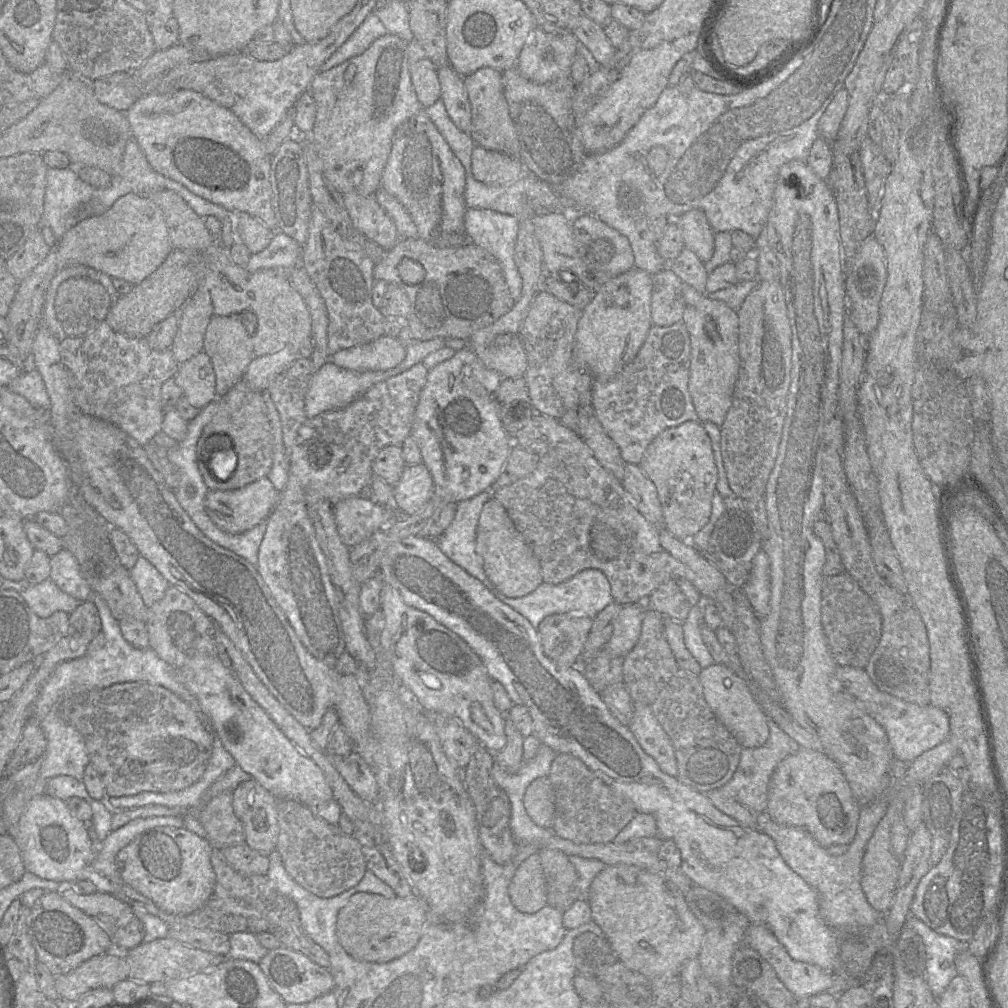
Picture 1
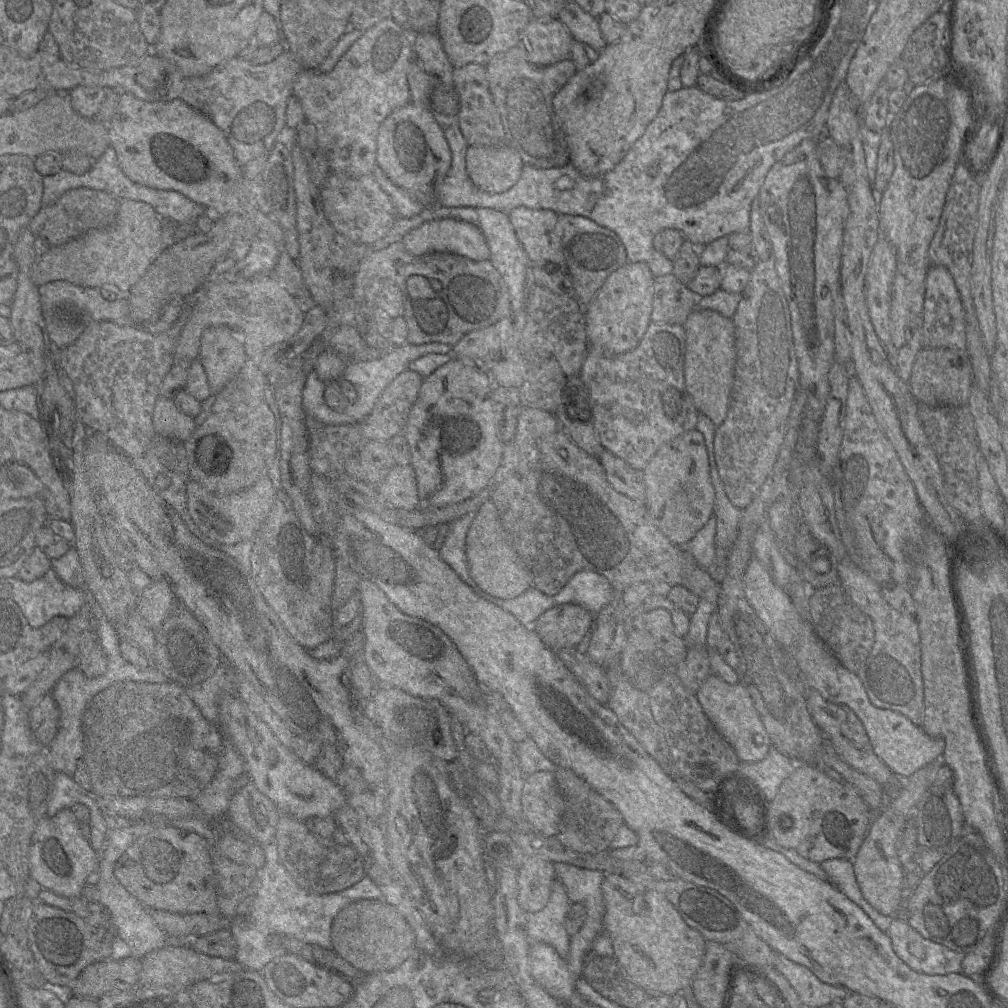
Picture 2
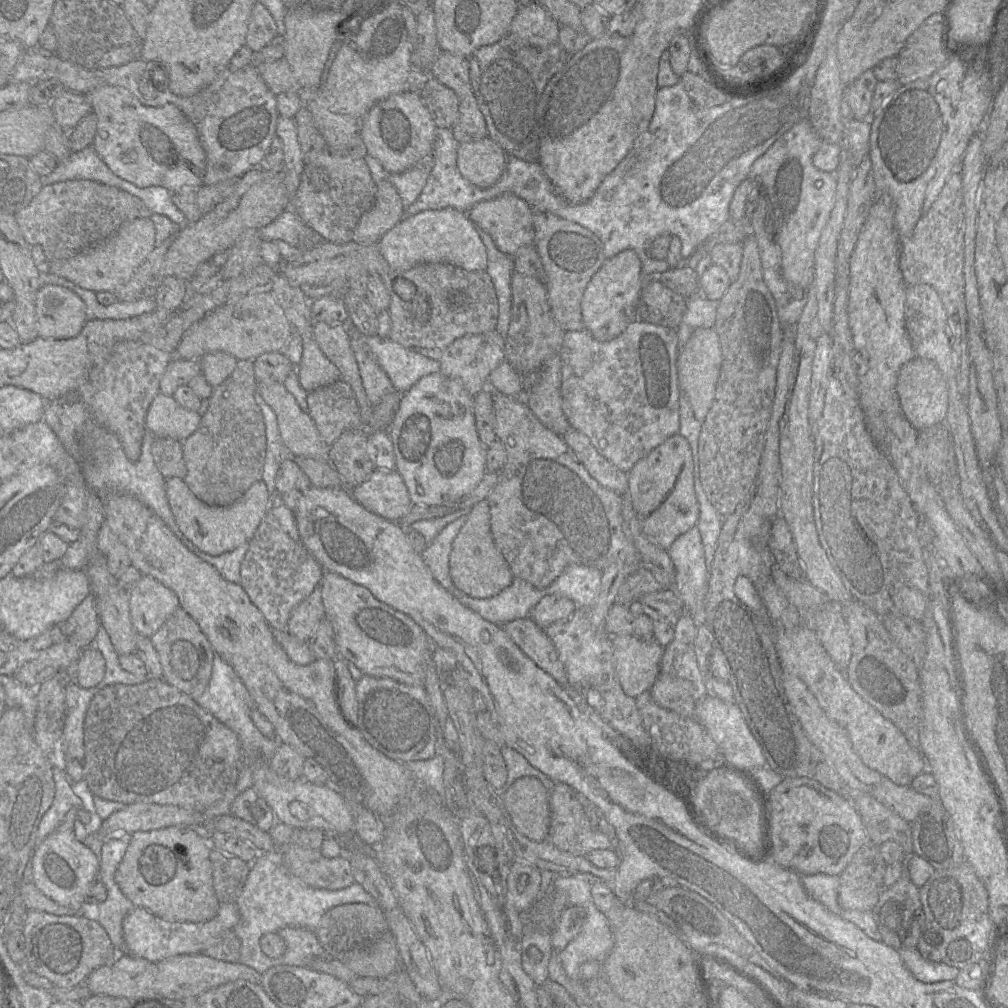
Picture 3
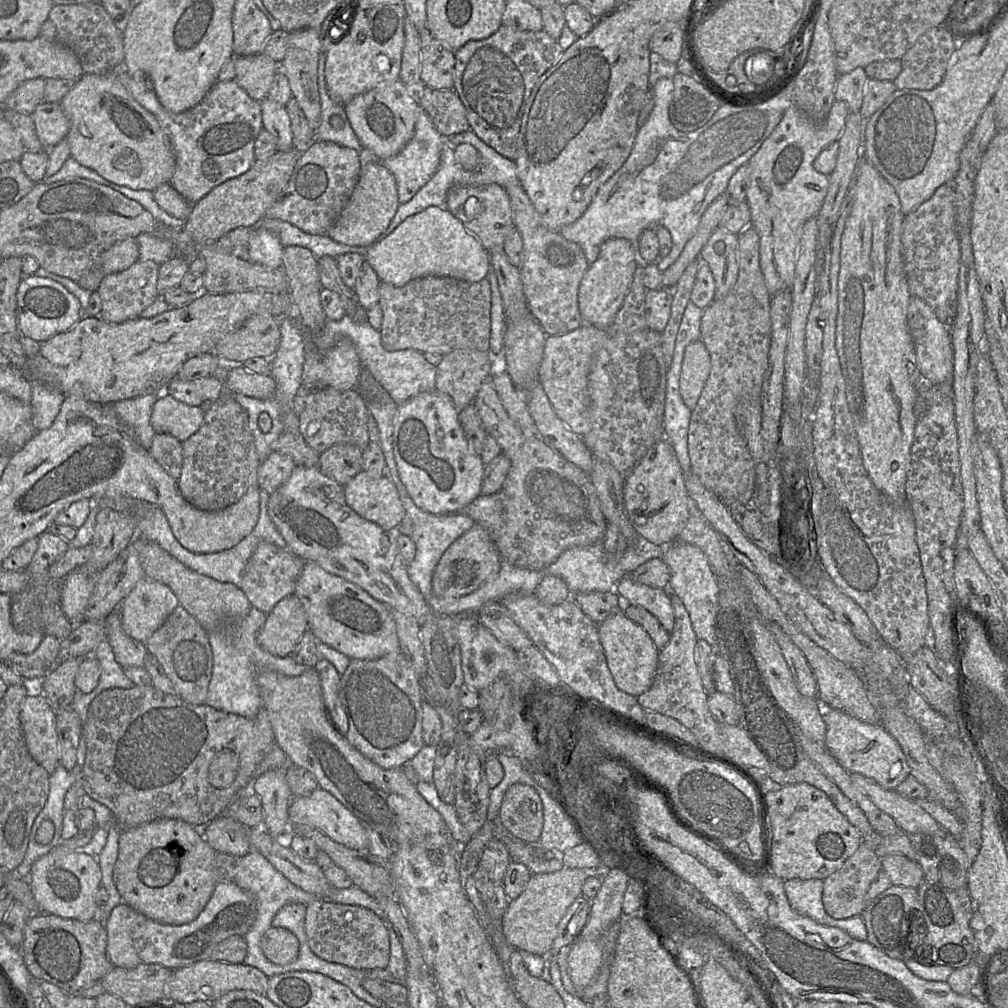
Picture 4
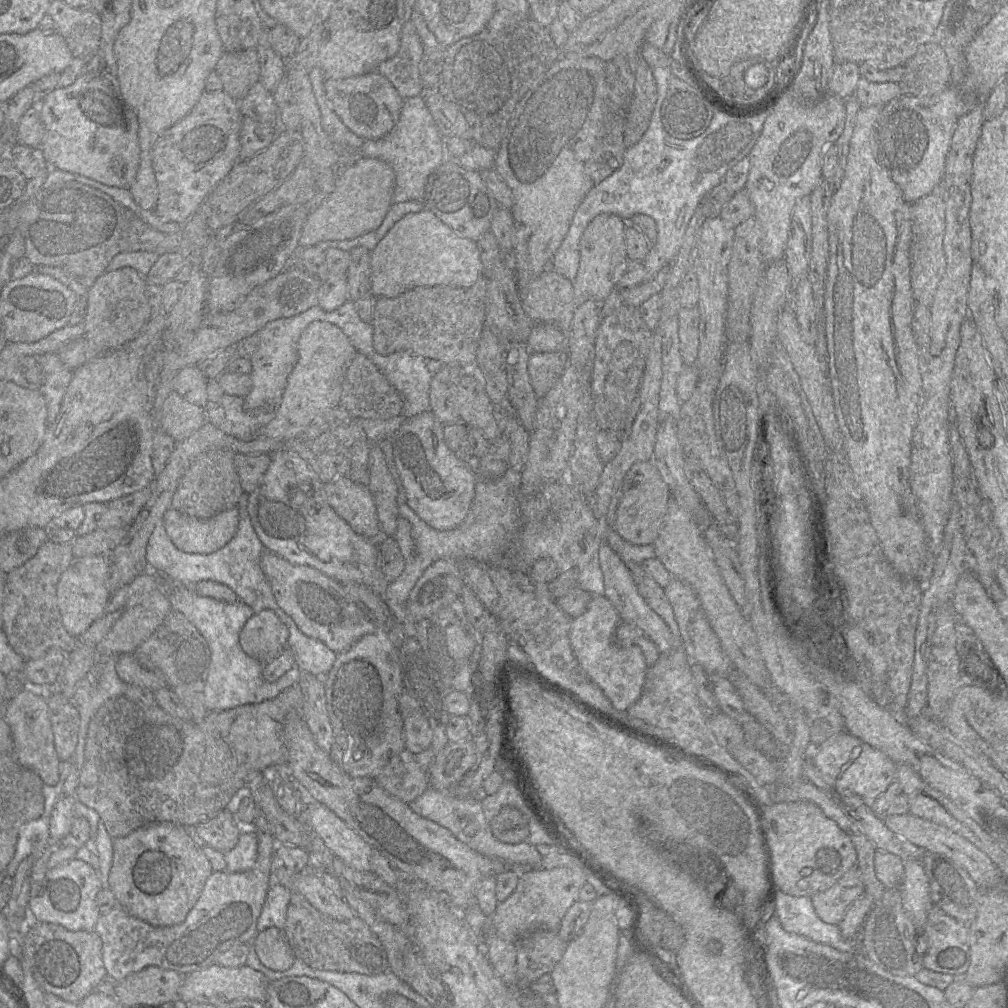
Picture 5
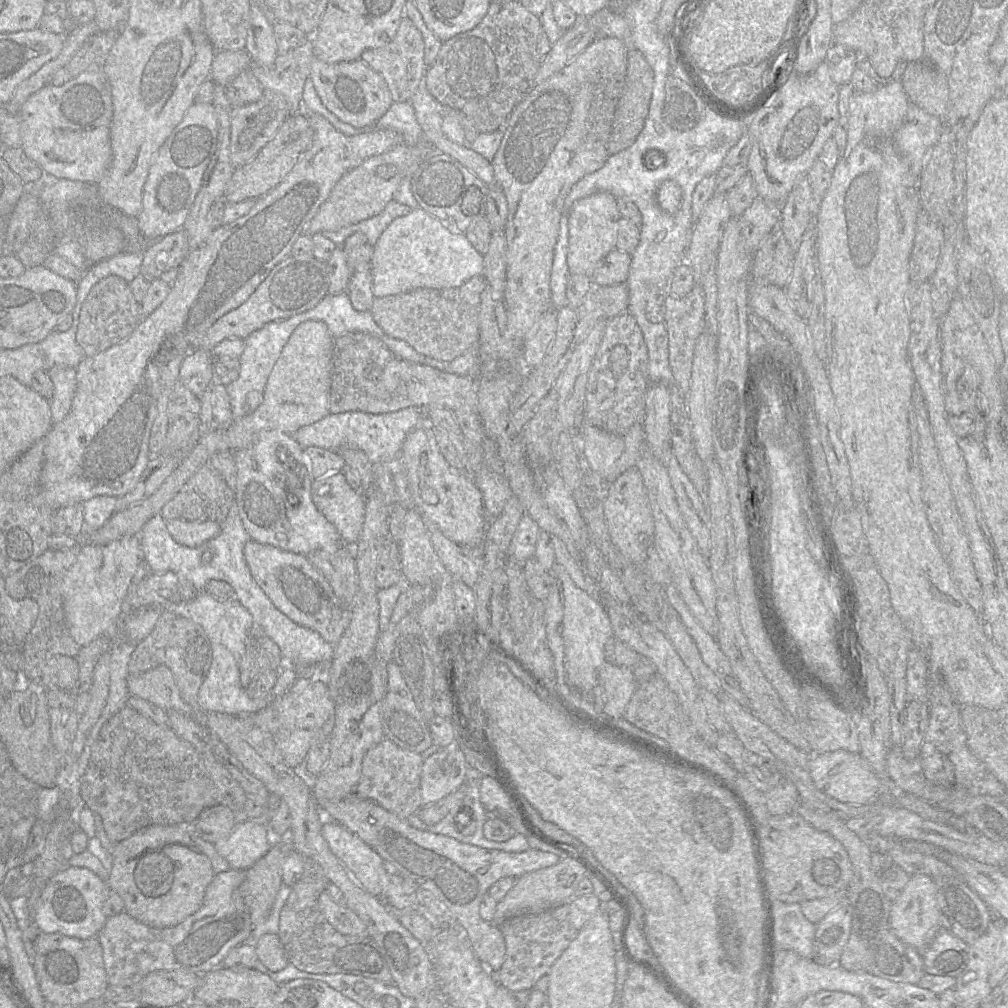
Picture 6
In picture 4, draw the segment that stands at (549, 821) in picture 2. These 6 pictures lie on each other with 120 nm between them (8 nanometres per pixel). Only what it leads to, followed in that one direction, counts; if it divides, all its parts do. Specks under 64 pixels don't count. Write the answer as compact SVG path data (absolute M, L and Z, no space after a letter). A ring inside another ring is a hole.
M515 783L502 800L500 821L515 837L526 843L537 843L544 826L544 809L535 788Z

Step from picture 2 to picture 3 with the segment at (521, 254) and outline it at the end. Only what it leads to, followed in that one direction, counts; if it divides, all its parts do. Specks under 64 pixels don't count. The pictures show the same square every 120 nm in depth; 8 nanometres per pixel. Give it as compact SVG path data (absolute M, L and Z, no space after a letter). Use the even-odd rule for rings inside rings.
M477 228L487 253L487 273L494 284L499 316L495 330L503 337L507 336L511 319L511 278L515 271L513 258L501 252L495 245L492 237L480 228Z

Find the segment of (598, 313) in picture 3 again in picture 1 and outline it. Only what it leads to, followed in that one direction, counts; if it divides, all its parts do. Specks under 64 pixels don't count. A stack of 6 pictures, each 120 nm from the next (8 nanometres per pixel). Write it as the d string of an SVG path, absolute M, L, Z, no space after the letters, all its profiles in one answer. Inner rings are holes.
M636 267L619 276L612 277L603 284L593 296L591 302L584 308L578 323L573 358L583 368L588 369L594 379L609 380L619 373L626 365L637 356L644 344L652 325L652 275Z

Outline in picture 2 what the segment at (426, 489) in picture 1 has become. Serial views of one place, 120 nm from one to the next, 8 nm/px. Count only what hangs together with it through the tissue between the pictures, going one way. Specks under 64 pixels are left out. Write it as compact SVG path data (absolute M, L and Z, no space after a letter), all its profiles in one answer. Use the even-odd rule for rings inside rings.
M411 465L395 466L376 485L377 492L391 506L403 509L416 509L419 503L415 471Z

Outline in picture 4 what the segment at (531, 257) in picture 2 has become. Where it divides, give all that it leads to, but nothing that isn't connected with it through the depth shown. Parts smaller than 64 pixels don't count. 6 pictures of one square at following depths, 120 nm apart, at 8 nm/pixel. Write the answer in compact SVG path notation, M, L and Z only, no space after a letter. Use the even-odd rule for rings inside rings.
M497 185L455 186L448 191L446 208L476 237L487 251L501 250L507 236L515 228L510 199L506 190Z

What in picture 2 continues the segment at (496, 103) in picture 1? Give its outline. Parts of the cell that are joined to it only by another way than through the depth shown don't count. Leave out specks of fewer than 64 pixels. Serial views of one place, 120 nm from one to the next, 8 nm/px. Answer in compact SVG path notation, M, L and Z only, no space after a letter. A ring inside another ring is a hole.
M470 63L453 70L453 87L459 97L456 115L460 131L469 146L505 145L505 129L489 90L486 66Z

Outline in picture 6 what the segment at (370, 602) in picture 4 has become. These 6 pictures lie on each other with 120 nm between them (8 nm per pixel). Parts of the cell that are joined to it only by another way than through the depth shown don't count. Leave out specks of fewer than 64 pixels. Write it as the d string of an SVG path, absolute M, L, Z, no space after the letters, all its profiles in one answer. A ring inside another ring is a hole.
M251 539L244 546L244 556L253 578L281 612L297 624L317 631L329 644L338 643L351 622L350 606L337 598L329 582L305 555Z

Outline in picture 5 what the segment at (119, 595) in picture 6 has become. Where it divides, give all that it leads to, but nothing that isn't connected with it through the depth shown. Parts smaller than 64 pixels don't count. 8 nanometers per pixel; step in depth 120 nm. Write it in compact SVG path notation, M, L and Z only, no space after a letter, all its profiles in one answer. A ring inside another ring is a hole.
M109 554L74 558L63 572L57 585L57 604L62 623L69 634L79 637L103 612L111 597L106 587L111 561Z

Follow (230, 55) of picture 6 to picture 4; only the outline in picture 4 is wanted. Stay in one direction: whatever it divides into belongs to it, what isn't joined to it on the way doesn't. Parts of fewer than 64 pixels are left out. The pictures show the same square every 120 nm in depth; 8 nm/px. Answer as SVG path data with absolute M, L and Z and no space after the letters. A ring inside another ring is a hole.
M261 52L235 57L234 64L236 83L252 99L262 101L267 98L273 78L280 68L279 63Z

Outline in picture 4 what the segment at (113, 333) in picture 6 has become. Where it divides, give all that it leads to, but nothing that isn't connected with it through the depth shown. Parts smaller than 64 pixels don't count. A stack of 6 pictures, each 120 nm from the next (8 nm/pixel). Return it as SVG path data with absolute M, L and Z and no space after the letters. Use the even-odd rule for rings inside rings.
M138 260L126 270L106 275L97 288L102 303L99 317L109 323L122 323L140 317L140 314L159 297L159 266L151 260Z

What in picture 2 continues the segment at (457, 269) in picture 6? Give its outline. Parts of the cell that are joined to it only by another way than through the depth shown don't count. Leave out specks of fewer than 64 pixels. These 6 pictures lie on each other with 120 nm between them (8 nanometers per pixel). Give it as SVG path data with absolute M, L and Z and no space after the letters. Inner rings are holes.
M452 218L425 222L408 232L401 242L406 251L416 256L450 252L474 261L489 258L489 248L480 229Z

